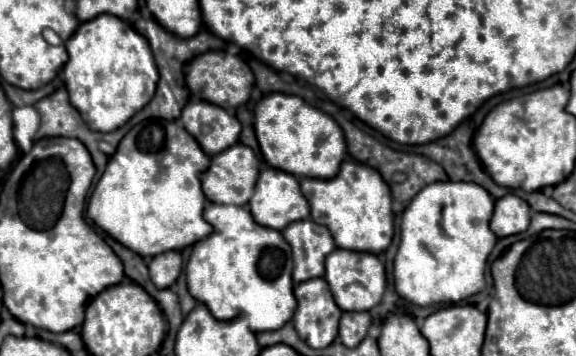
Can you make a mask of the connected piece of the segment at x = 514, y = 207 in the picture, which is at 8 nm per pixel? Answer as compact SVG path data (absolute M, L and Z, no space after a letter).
M509 193L495 201L495 211L491 217L491 231L497 237L523 233L529 227L529 217L531 217L529 205L521 197Z

